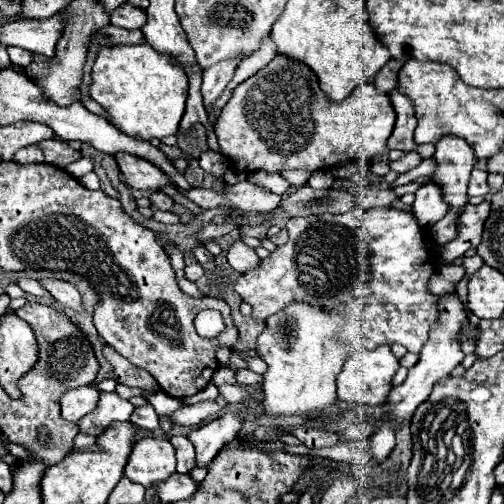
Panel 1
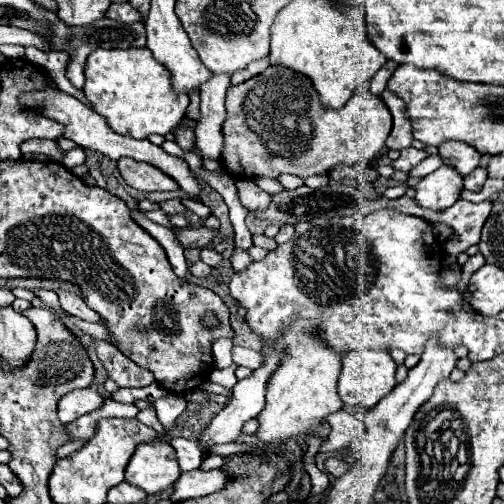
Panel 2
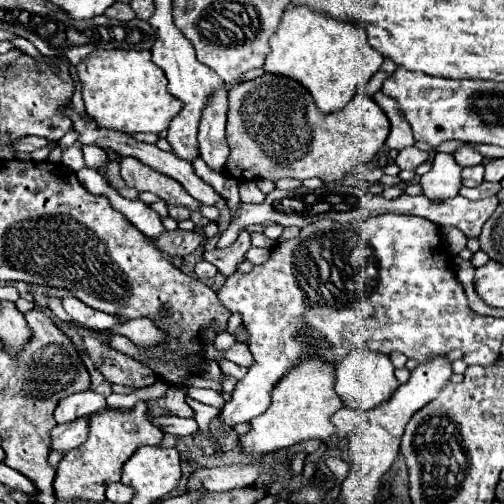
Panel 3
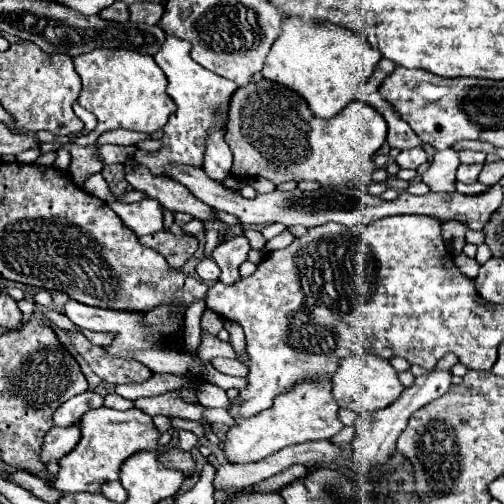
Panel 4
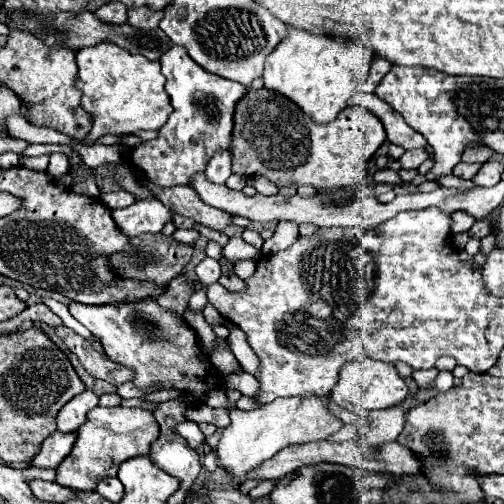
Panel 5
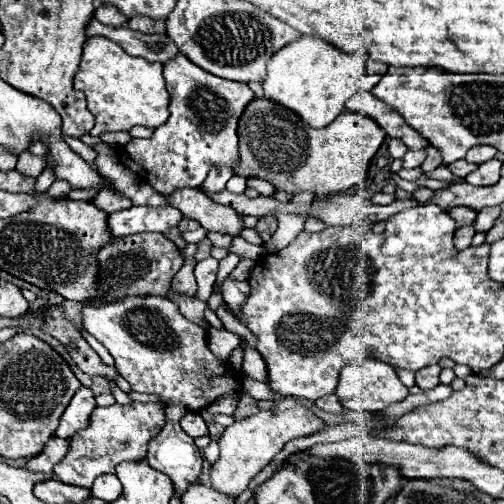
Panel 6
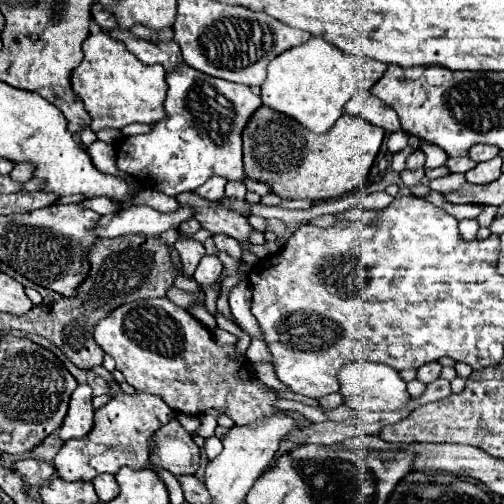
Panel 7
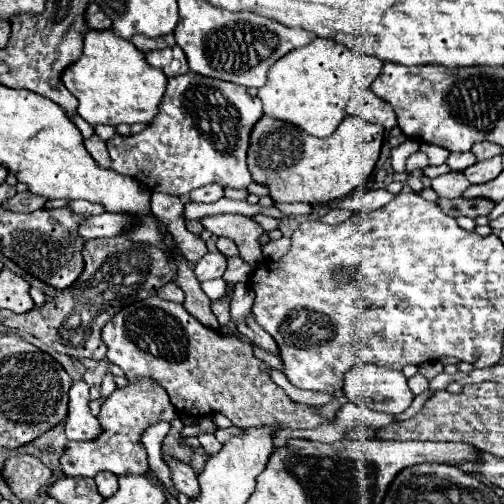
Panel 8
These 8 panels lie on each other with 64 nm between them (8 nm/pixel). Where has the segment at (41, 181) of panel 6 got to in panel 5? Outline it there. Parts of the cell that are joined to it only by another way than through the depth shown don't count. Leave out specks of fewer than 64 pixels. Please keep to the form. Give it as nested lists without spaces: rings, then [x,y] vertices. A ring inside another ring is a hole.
[[[53,153],[50,155],[49,166],[46,170],[46,173],[50,179],[58,179],[60,176],[68,173],[69,171],[69,162],[68,157],[62,153]]]

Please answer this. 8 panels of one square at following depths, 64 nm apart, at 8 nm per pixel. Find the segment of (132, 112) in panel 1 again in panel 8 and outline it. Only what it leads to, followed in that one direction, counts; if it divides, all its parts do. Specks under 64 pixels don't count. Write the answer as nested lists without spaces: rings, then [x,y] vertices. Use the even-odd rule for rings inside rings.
[[[88,30],[84,52],[76,64],[62,74],[64,86],[78,98],[78,114],[90,124],[150,124],[158,114],[158,104],[166,90],[166,76],[160,68],[146,64],[142,52],[112,30]]]

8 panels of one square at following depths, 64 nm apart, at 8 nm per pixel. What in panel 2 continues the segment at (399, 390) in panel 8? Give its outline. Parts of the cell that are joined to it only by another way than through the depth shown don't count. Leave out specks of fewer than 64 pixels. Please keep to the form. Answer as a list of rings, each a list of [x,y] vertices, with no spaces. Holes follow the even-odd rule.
[[[354,350],[346,352],[342,358],[342,374],[338,378],[338,394],[344,404],[374,408],[392,388],[396,386],[396,364],[388,350]]]

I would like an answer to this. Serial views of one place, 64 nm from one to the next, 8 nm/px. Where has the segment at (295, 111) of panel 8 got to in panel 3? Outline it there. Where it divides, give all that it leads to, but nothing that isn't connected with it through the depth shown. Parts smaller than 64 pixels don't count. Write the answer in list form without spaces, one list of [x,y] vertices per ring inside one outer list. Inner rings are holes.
[[[290,4],[270,38],[270,54],[266,56],[264,70],[300,80],[312,92],[316,106],[324,114],[330,114],[342,110],[354,98],[356,90],[380,70],[382,62],[384,56],[368,44],[366,30],[360,24],[336,20],[308,6]]]

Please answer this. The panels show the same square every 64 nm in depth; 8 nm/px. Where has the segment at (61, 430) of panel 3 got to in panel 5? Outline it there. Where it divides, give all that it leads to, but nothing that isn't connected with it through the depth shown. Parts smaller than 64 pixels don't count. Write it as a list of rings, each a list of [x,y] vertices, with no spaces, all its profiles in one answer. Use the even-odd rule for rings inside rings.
[[[56,430],[52,436],[48,436],[42,442],[42,450],[32,460],[32,466],[38,466],[38,468],[56,468],[64,460],[64,456],[68,456],[68,452],[72,450],[74,440],[76,440],[76,432],[64,434],[64,432]]]

